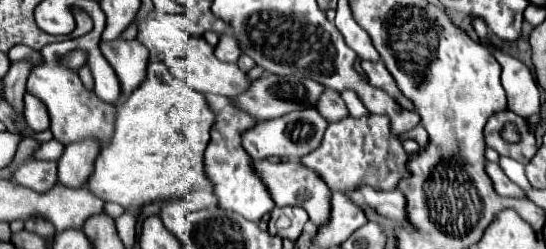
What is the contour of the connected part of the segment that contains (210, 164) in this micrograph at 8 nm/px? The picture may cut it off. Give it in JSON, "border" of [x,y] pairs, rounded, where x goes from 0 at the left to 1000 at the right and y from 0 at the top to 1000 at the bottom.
{"border":[[[379,378],[375,402],[394,458],[394,498],[386,514],[386,570],[375,602],[375,707],[390,739],[390,779],[397,795],[397,827],[405,843],[423,843],[460,892],[471,892],[471,884],[478,884],[482,859],[500,843],[500,803],[493,795],[493,771],[485,763],[485,747],[478,747],[474,715],[463,699],[463,675],[460,675],[463,643],[456,627],[449,627],[449,602],[441,602],[441,570],[438,570],[441,530],[449,514],[463,506],[467,482],[449,474],[449,458],[441,458],[427,426],[427,410],[419,410],[419,394],[412,394],[412,386]]]}

